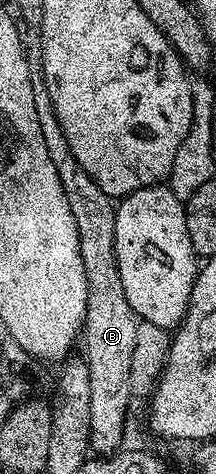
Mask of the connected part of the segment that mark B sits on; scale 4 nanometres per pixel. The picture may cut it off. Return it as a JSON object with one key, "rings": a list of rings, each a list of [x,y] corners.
{"rings":[[[33,37],[33,40],[28,40],[27,54],[31,85],[35,93],[35,113],[39,113],[39,129],[43,133],[43,141],[47,141],[47,155],[51,157],[51,165],[55,165],[55,173],[59,173],[67,205],[71,205],[71,213],[79,229],[79,253],[83,257],[83,269],[87,273],[89,292],[83,328],[83,343],[85,339],[83,358],[91,373],[89,446],[97,453],[113,453],[122,446],[121,438],[125,435],[125,410],[129,407],[129,399],[131,400],[129,389],[131,352],[135,350],[135,329],[139,322],[131,305],[127,305],[127,297],[119,281],[119,269],[113,252],[115,203],[107,193],[103,193],[103,189],[99,189],[99,185],[95,185],[95,181],[85,172],[83,165],[75,161],[75,153],[71,153],[71,145],[67,145],[67,137],[63,137],[63,129],[55,117],[51,97],[45,88],[45,79],[41,76],[40,38]]]}

